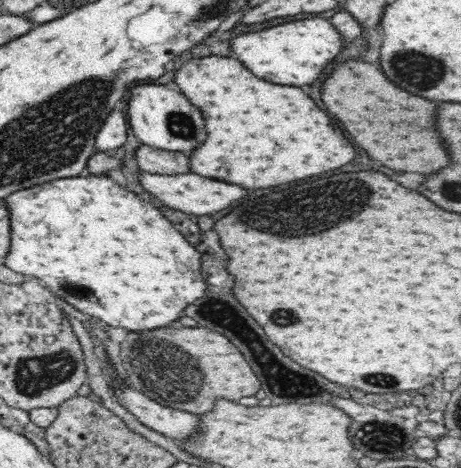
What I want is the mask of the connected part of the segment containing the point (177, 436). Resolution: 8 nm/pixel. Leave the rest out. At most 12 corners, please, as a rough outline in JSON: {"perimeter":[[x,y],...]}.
{"perimeter":[[129,383],[113,392],[141,424],[176,442],[199,432],[196,414],[163,406]]}

